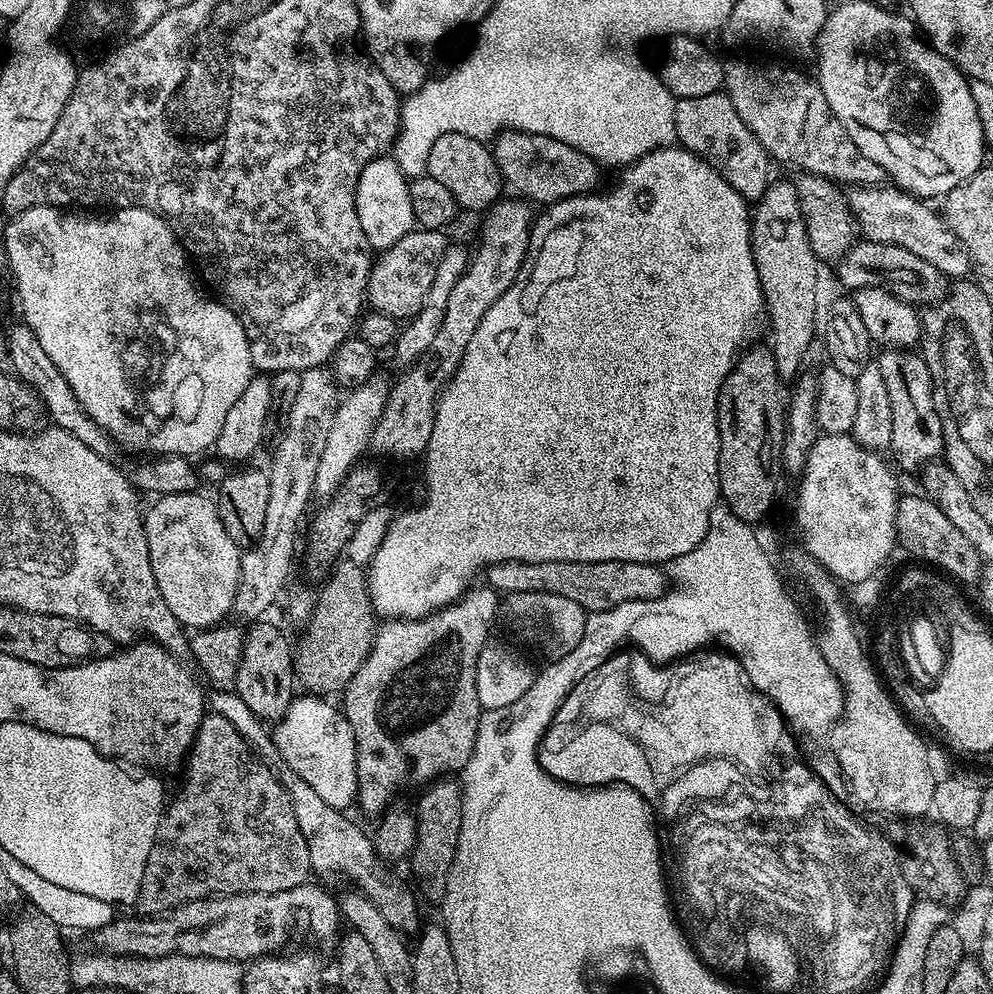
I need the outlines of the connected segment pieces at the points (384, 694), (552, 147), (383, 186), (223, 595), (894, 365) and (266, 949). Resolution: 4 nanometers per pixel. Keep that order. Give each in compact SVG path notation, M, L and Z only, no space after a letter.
M473 586L455 604L448 604L445 608L440 608L428 616L420 616L416 620L389 619L385 623L388 625L385 628L383 625L375 633L375 640L372 643L372 649L369 651L368 657L362 662L358 668L358 672L350 678L348 684L345 685L342 691L342 697L344 697L342 711L344 717L350 722L350 730L354 730L354 738L356 739L356 773L358 774L358 786L356 787L355 803L358 805L358 808L360 804L362 811L377 812L377 814L383 813L391 805L388 803L395 798L396 791L399 788L404 788L407 784L425 783L424 785L427 785L429 782L435 782L441 779L445 774L456 774L463 769L464 764L474 750L474 742L480 734L479 718L482 715L482 709L478 702L478 690L476 689L476 667L478 666L478 658L482 654L482 650L489 643L488 631L492 628L492 619L494 621L497 619L500 610L500 601L501 597L493 588Z
M505 130L491 141L492 157L500 171L500 179L505 185L513 188L513 193L536 206L557 204L571 196L585 195L597 187L600 180L601 165L589 158L582 150L570 146L566 142L558 142L558 138L550 138L533 132L514 132Z
M381 154L365 166L360 175L360 181L356 187L356 209L358 210L358 222L362 222L362 230L374 250L383 250L394 246L398 238L402 238L407 232L413 231L416 224L412 198L409 190L409 177L402 174L402 170L396 165L391 155Z
M196 492L161 495L160 501L149 512L147 509L144 516L150 566L154 570L158 590L166 606L170 606L174 618L178 618L178 622L188 630L217 627L231 613L240 586L241 545L236 545L231 534L224 529L217 505L213 501L212 505L206 497L200 495Z
M892 348L878 356L882 378L890 393L890 408L894 410L894 434L892 435L891 455L900 459L904 468L922 466L935 461L944 450L944 431L940 415L934 402L932 375L926 366L923 355L916 350Z
M315 882L299 884L290 890L278 890L274 894L265 892L234 892L221 894L202 900L187 900L172 910L176 918L176 926L184 926L184 949L188 956L209 956L215 960L235 960L251 962L265 954L276 954L291 942L295 936L304 940L313 940L316 944L324 944L327 940L335 941L341 931L342 917L337 897L331 896Z

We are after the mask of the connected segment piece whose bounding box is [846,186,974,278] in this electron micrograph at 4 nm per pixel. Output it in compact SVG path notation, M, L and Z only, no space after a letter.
M852 186L847 189L846 197L859 231L867 239L902 246L902 250L910 250L910 254L918 254L918 258L930 262L945 278L964 278L968 271L973 271L968 251L954 230L946 226L943 215L928 205L931 203L895 186Z

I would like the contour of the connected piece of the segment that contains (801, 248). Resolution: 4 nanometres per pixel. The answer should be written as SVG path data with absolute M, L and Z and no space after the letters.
M780 180L769 183L760 200L755 201L752 217L752 257L758 270L760 285L764 290L766 312L772 316L772 341L770 347L781 381L792 382L797 379L800 367L812 348L812 339L818 336L818 316L816 320L816 279L819 278L818 261L811 249L810 238L804 225L803 212L800 209L799 196L796 185L792 182Z

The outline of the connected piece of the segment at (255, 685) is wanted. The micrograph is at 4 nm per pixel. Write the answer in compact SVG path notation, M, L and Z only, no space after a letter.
M256 622L251 625L252 629L247 629L244 632L244 645L242 646L242 658L238 662L238 674L236 675L236 686L235 691L242 698L242 702L246 702L246 706L250 706L250 710L254 710L254 714L260 717L265 722L275 722L284 715L284 711L292 704L294 699L294 691L292 692L292 686L294 687L294 675L293 675L293 645L289 642L286 637L280 636L280 632L272 624L260 624L264 622Z

